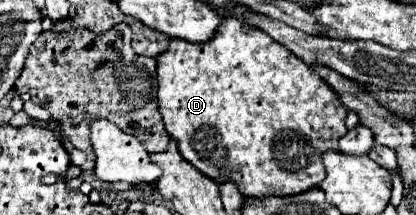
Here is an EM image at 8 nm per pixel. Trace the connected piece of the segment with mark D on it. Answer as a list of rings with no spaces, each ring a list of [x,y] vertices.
[[[233,17],[223,19],[215,37],[211,41],[207,41],[205,45],[189,43],[183,39],[171,39],[167,51],[157,57],[157,79],[159,79],[159,111],[163,115],[169,137],[173,141],[177,141],[177,149],[179,149],[181,157],[185,161],[189,161],[193,167],[197,167],[205,177],[209,177],[217,183],[233,181],[237,185],[239,193],[245,195],[245,199],[249,199],[249,197],[261,199],[261,197],[269,197],[269,195],[285,197],[285,195],[303,193],[305,189],[319,187],[321,181],[325,179],[325,167],[323,167],[321,155],[325,151],[333,151],[333,141],[339,141],[347,133],[347,127],[345,127],[347,109],[341,105],[341,101],[337,99],[333,89],[325,81],[321,81],[321,77],[313,75],[309,65],[305,65],[299,57],[289,53],[289,49],[285,49],[283,45],[277,45],[277,41],[273,41],[273,37],[269,37],[265,31],[243,25],[239,19],[233,19]]]

